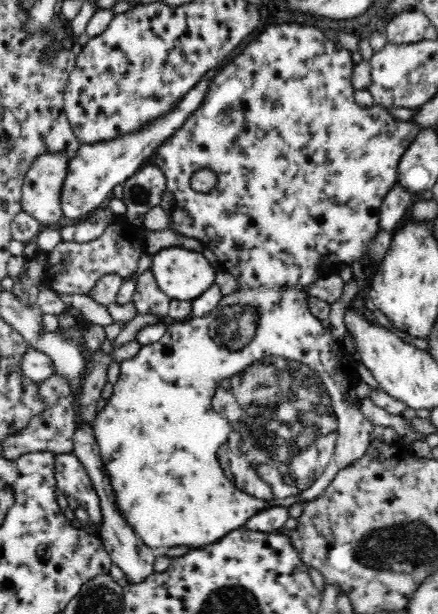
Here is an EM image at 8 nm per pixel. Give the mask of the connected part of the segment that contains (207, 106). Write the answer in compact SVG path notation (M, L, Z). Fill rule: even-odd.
M269 25L255 39L251 39L233 61L220 68L219 73L209 82L207 93L199 107L189 114L184 123L163 141L153 154L151 162L165 172L167 189L175 199L169 212L173 220L173 231L196 239L201 249L209 249L217 259L218 269L233 275L237 289L229 295L223 295L217 307L207 313L206 317L189 317L166 325L166 333L162 339L152 345L142 345L136 357L123 361L119 378L113 384L112 395L106 399L107 404L98 411L92 424L103 469L106 469L105 473L115 492L117 509L141 544L151 550L160 547L202 549L205 545L223 539L227 533L245 526L253 515L268 507L289 507L294 503L313 501L325 491L338 471L367 453L374 426L363 416L359 407L360 399L356 387L361 380L357 367L353 367L356 362L355 354L348 353L343 343L333 337L328 322L312 315L309 301L313 298L308 293L308 288L319 279L329 277L342 263L351 264L368 253L369 245L380 230L380 205L383 198L388 189L397 182L398 165L403 153L422 129L415 120L397 119L388 108L362 108L353 100L353 92L356 90L352 84L355 66L351 62L351 54L347 49L343 49L339 42L331 42L324 31L319 29L303 29L299 25ZM201 169L209 169L216 175L213 189L206 192L195 191L189 185L191 177ZM221 443L229 447L219 449L219 455L223 457L219 457L217 461L215 455Z

